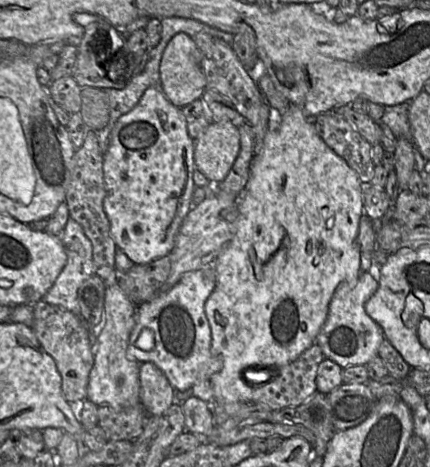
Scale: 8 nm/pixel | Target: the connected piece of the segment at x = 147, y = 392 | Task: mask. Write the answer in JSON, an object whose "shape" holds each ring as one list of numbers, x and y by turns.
{"shape":[[140,363,140,405,149,416,164,414,176,401,177,391,153,363]]}

